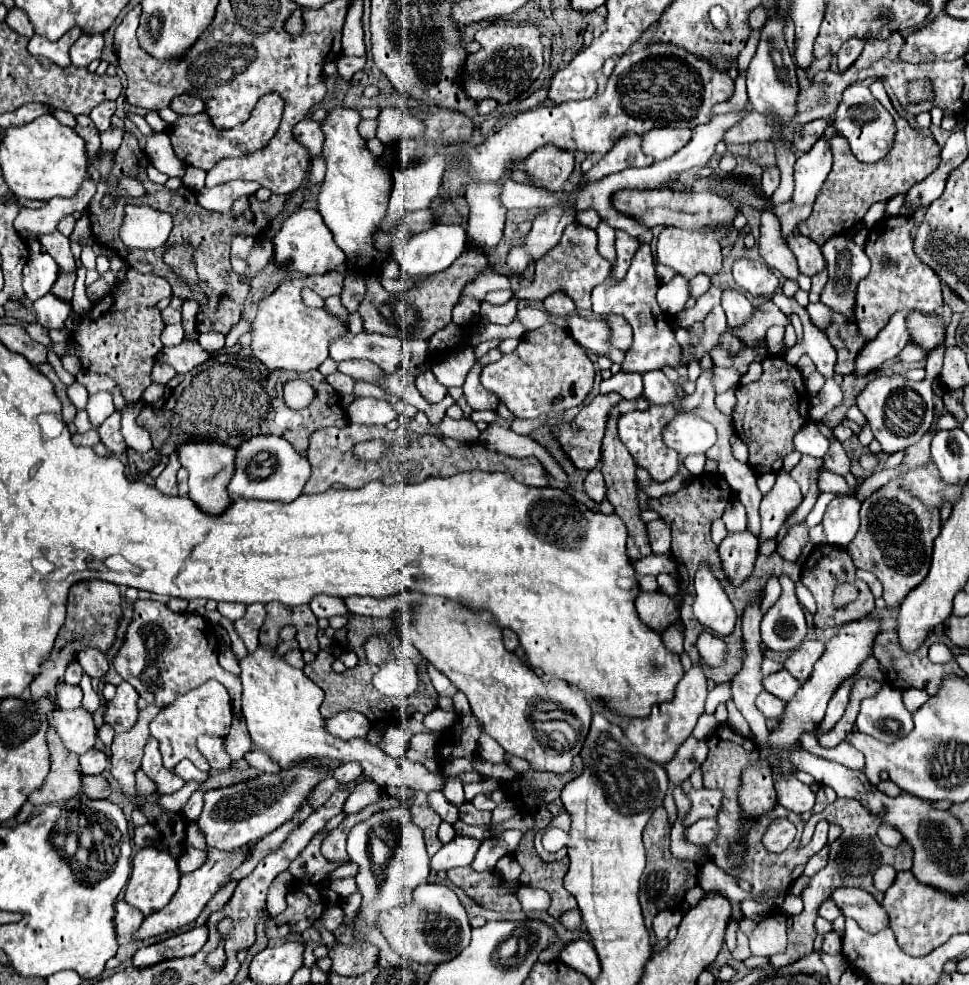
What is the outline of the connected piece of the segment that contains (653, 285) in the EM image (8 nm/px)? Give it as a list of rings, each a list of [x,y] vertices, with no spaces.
[[[643,243],[637,249],[627,275],[621,281],[617,281],[613,275],[609,275],[601,285],[597,285],[593,289],[593,293],[591,293],[593,311],[597,315],[623,315],[627,319],[627,323],[633,327],[633,343],[625,351],[625,361],[621,363],[621,371],[643,375],[651,369],[663,369],[665,365],[669,365],[677,371],[677,375],[681,377],[681,383],[683,383],[689,379],[687,367],[681,363],[681,349],[673,337],[671,321],[669,321],[667,313],[661,311],[661,307],[655,299],[657,287],[659,287],[659,281],[655,275],[651,247],[647,243]]]

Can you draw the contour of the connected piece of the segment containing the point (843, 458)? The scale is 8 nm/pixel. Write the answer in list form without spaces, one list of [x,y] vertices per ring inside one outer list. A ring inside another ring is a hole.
[[[831,441],[829,455],[823,459],[823,469],[829,469],[829,471],[839,473],[839,475],[847,475],[851,471],[851,459],[847,457],[841,443]]]

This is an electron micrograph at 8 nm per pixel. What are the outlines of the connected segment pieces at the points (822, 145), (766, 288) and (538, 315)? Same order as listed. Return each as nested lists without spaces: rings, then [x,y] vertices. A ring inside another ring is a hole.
[[[827,127],[823,139],[819,139],[815,147],[811,147],[795,163],[795,191],[791,197],[791,203],[795,207],[813,205],[831,171],[831,155],[825,141],[827,135],[833,135],[833,127]]]
[[[741,257],[733,263],[733,277],[741,289],[757,297],[773,295],[779,285],[777,277],[763,261],[755,261],[749,257]]]
[[[523,307],[517,311],[517,317],[515,317],[525,329],[537,329],[545,323],[557,323],[557,325],[563,325],[565,327],[565,319],[561,317],[553,317],[545,311],[539,311],[539,309],[533,309],[533,307]]]

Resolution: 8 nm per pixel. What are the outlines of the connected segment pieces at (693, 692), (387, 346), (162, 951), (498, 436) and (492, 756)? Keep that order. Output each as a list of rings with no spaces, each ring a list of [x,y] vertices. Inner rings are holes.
[[[701,665],[691,667],[685,673],[685,677],[679,681],[675,699],[669,701],[669,703],[653,705],[651,715],[631,719],[627,725],[623,725],[625,737],[637,747],[637,751],[643,757],[647,757],[653,763],[659,763],[659,765],[665,767],[673,759],[677,749],[685,743],[685,739],[691,735],[693,727],[697,725],[697,719],[703,715],[705,697],[707,697],[707,679],[703,675],[703,669],[701,669]]]
[[[347,333],[341,339],[335,339],[329,351],[331,351],[331,359],[335,361],[369,359],[389,373],[399,371],[405,359],[409,357],[401,339],[379,333],[359,333],[359,335]]]
[[[195,927],[185,933],[171,935],[159,943],[141,947],[133,955],[133,965],[135,967],[147,967],[149,963],[159,963],[161,959],[171,959],[171,957],[185,957],[197,953],[207,941],[207,927]]]
[[[489,425],[479,441],[487,447],[487,449],[493,449],[493,451],[499,451],[499,453],[505,453],[505,455],[511,455],[511,457],[537,457],[539,461],[543,461],[545,469],[555,477],[555,479],[562,479],[568,484],[568,478],[566,473],[563,473],[563,469],[557,465],[557,461],[549,455],[549,451],[545,447],[541,447],[537,441],[533,441],[531,437],[523,437],[523,435],[517,435],[513,433],[511,429],[505,429],[501,425]]]
[[[481,727],[481,737],[479,737],[479,757],[489,761],[489,763],[505,763],[505,751],[495,743],[495,739],[491,739],[489,735],[485,735],[483,727]]]

